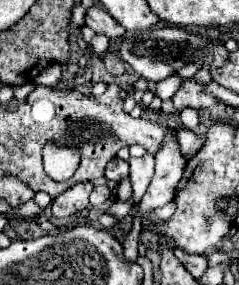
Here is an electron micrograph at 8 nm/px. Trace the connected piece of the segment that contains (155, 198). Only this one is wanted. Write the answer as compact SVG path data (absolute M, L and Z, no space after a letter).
M167 136L167 140L163 142L163 148L155 154L155 176L153 176L145 196L141 198L139 214L133 222L133 232L135 234L141 234L143 216L147 216L149 212L153 212L159 206L165 206L167 202L171 202L175 198L177 182L183 176L185 164L187 162L179 152L177 138Z

